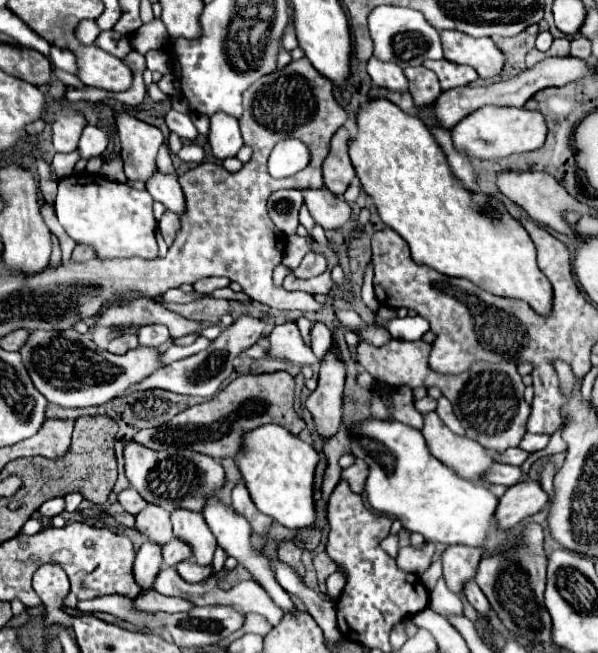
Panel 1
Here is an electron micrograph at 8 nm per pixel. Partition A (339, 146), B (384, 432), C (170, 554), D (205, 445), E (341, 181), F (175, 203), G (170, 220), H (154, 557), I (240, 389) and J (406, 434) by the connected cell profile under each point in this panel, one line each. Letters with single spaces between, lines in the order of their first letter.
A E
B J
C
D I
F
G
H

